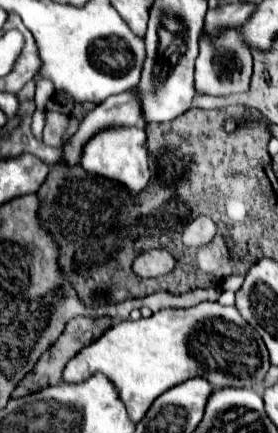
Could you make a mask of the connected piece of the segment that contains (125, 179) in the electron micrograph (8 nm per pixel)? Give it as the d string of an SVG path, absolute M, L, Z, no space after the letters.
M107 128L93 136L81 156L81 166L85 172L95 172L99 176L107 176L109 180L115 180L123 184L131 196L137 196L143 188L147 188L149 182L149 164L147 164L147 142L145 142L145 130L141 128Z

